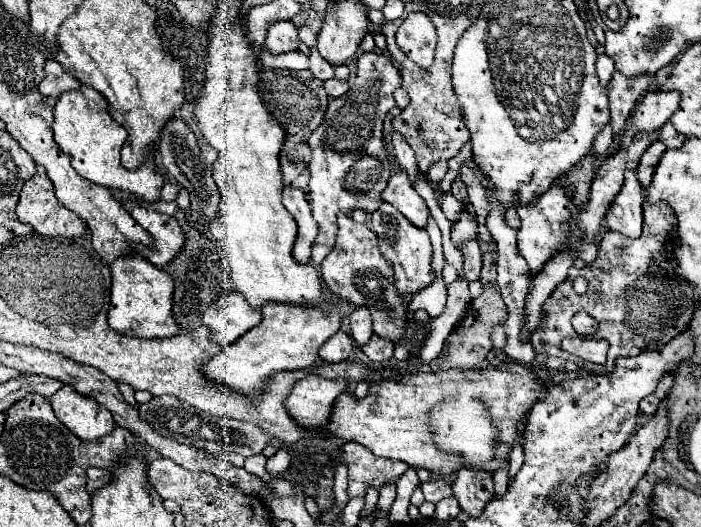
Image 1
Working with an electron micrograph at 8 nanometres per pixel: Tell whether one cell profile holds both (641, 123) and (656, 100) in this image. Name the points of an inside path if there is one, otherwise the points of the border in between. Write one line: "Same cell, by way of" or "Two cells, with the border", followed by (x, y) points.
Same cell, by way of (649, 109)

